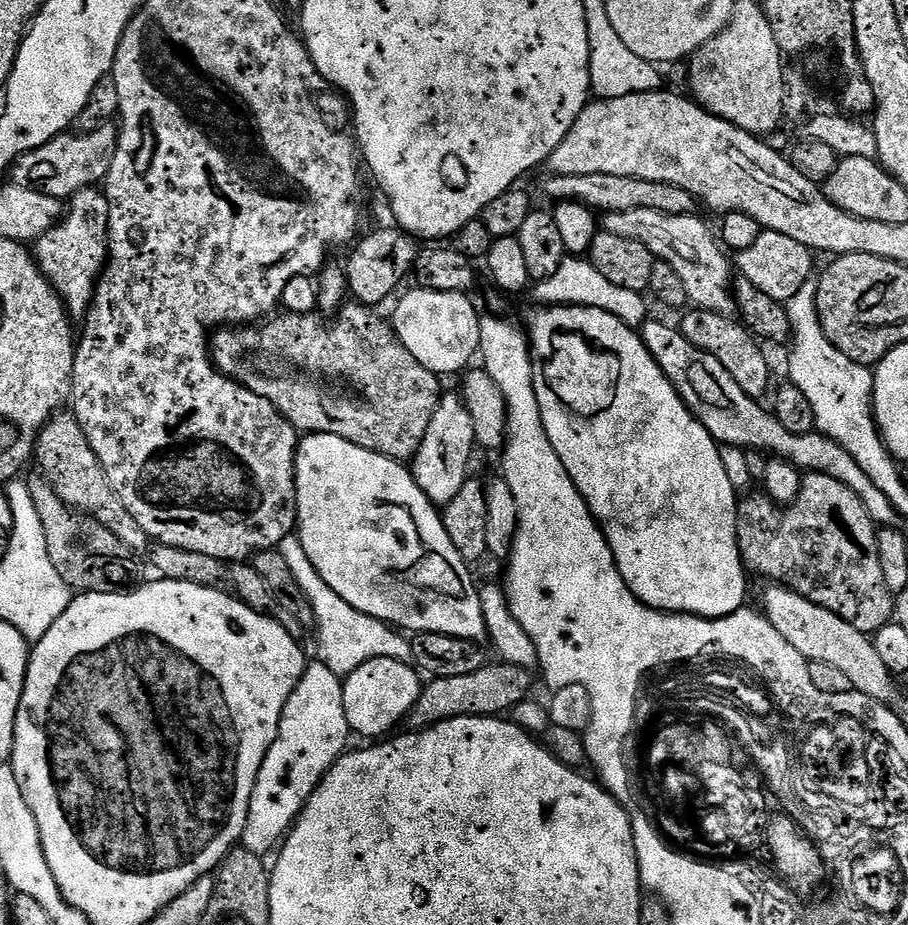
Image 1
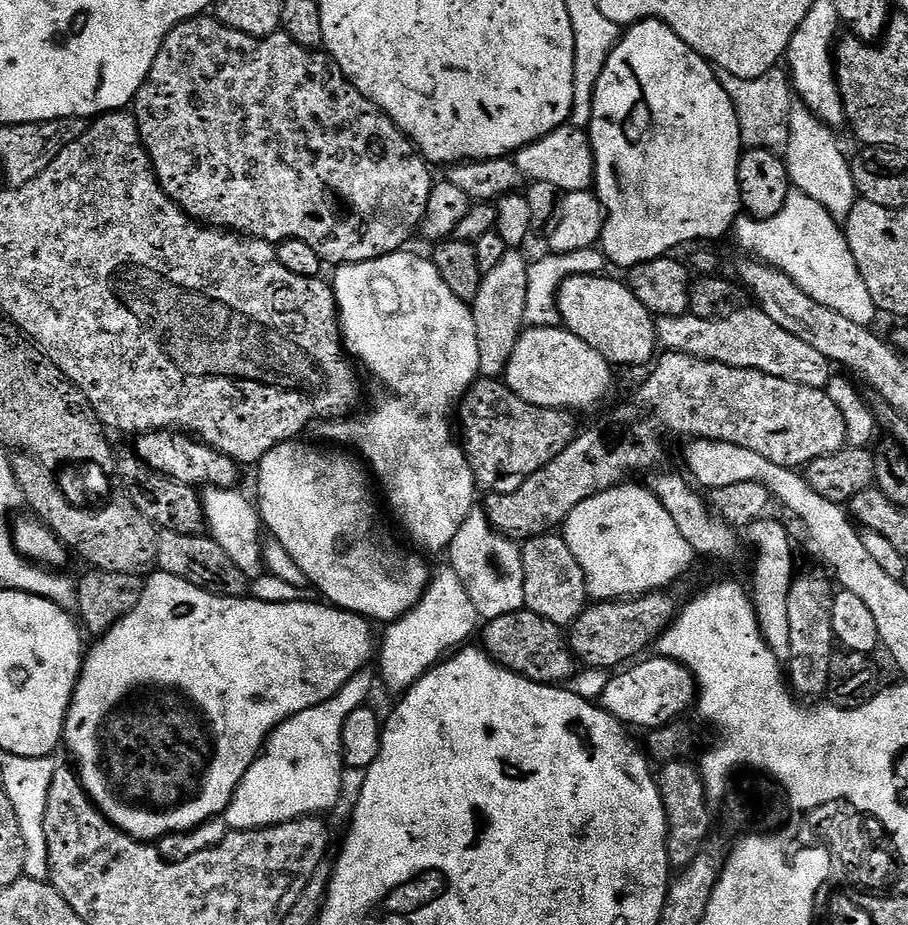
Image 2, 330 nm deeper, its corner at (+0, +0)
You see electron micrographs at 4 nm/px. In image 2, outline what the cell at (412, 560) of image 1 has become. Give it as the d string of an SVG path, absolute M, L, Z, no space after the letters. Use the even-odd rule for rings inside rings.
M300 443L280 444L260 459L256 492L260 495L258 511L263 527L267 531L269 528L270 536L290 552L290 557L298 562L311 587L317 588L327 603L345 608L347 612L357 612L372 622L396 621L424 597L430 579L428 564L423 560L425 557L403 552L398 545L392 544L386 533L376 529L376 496L372 493L374 480L369 469L355 455L331 447L315 448L312 444Z

